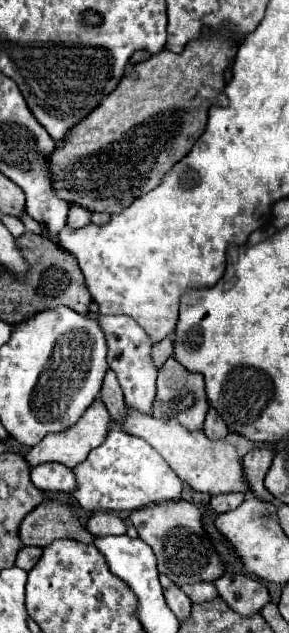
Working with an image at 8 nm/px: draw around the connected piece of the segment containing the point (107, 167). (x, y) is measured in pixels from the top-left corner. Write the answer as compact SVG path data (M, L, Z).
M231 25L209 33L199 35L189 41L181 53L173 53L163 49L157 55L151 55L147 61L137 63L133 67L135 77L125 75L117 89L101 101L101 107L83 119L73 131L69 131L69 139L61 143L51 157L53 181L57 193L69 201L87 207L89 211L105 211L105 213L121 213L129 207L139 195L155 189L163 177L179 163L195 141L201 137L207 125L207 113L213 105L225 105L225 71L231 67L229 53L237 41L233 39L235 31Z

